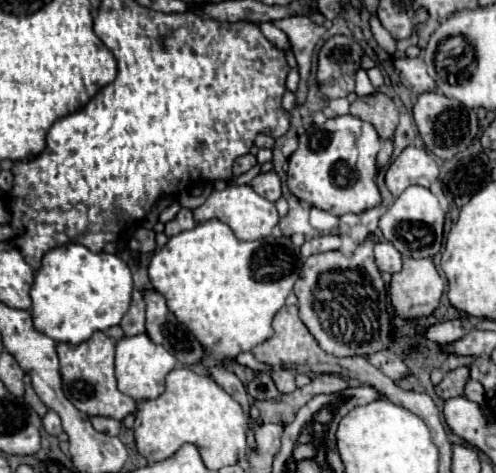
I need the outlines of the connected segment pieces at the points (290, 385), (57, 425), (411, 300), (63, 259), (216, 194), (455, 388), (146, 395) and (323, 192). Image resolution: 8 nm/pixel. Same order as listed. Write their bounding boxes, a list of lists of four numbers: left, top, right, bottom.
[[272,369,296,393],[42,411,62,435],[390,257,444,319],[30,245,132,345],[194,185,278,241],[436,367,470,401],[116,333,176,401],[286,115,382,217]]

